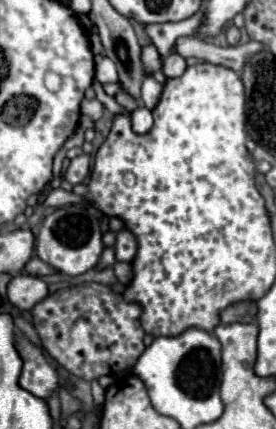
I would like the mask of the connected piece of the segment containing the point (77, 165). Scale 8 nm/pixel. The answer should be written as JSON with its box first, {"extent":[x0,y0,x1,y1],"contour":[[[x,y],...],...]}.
{"extent":[64,154,90,186],"contour":[[[80,154],[80,156],[76,156],[74,160],[70,160],[70,166],[68,166],[64,178],[66,178],[72,186],[76,186],[76,184],[86,182],[88,174],[90,174],[90,156],[88,156],[88,154]]]}

